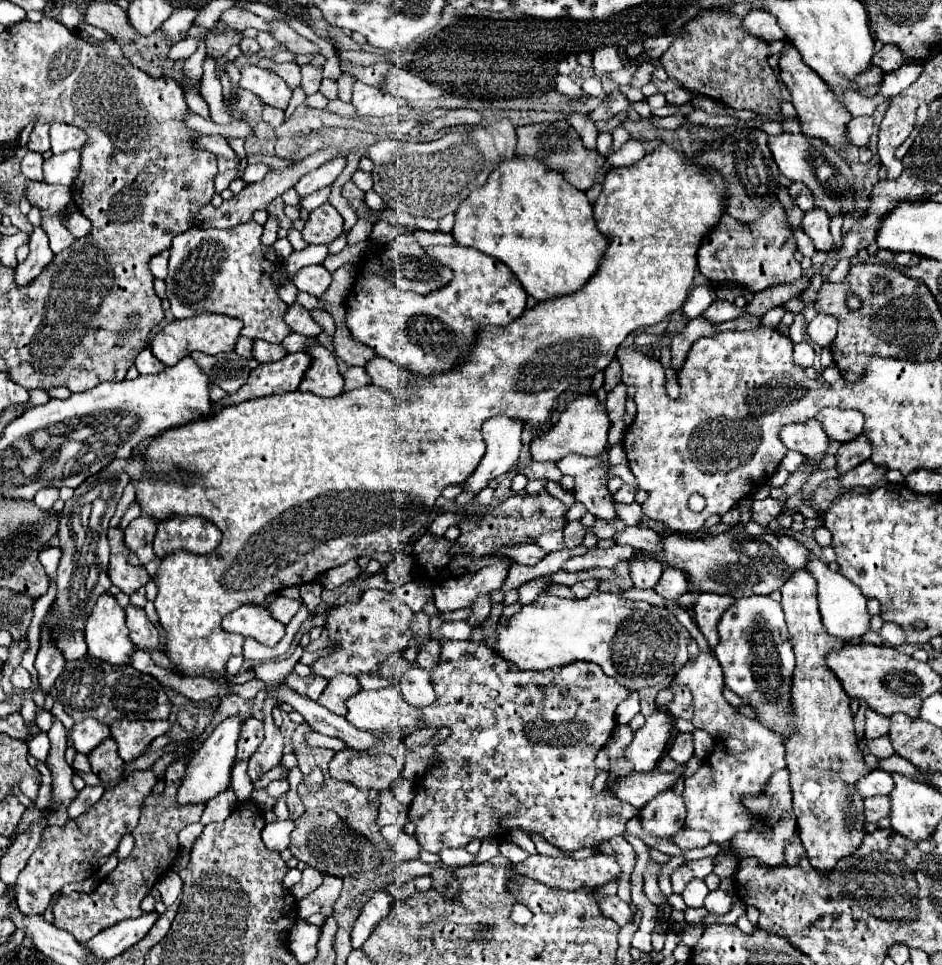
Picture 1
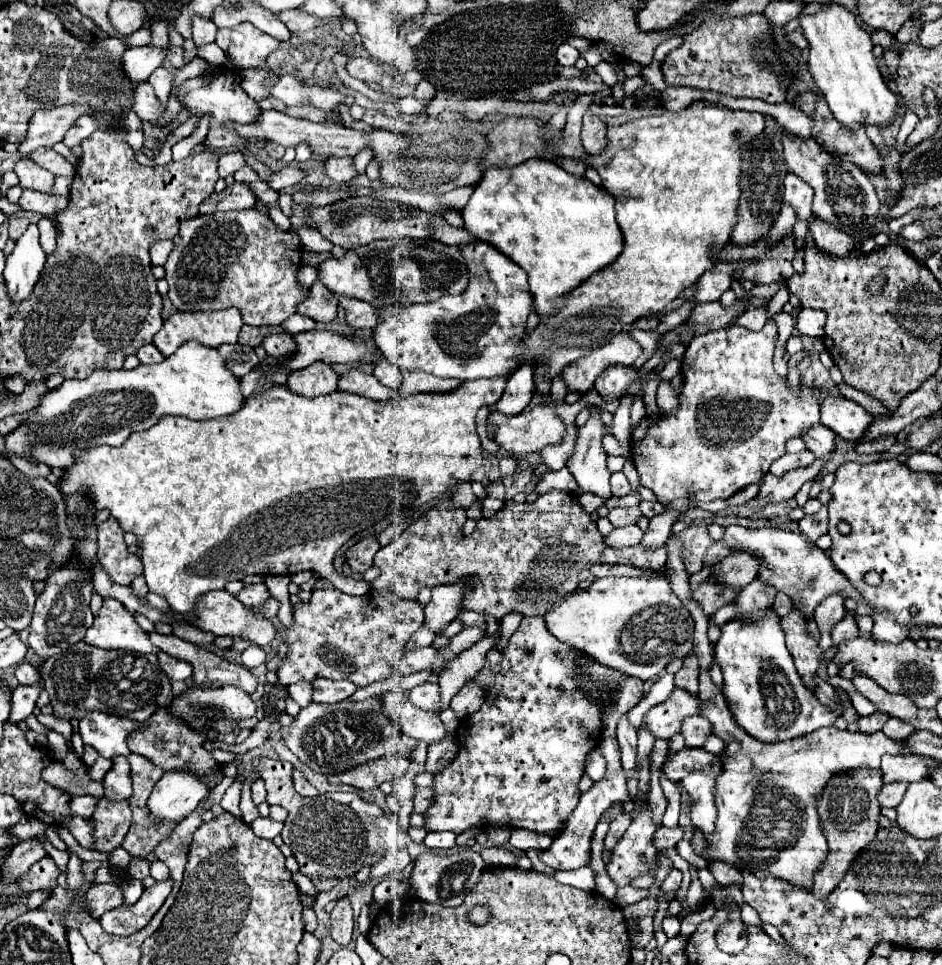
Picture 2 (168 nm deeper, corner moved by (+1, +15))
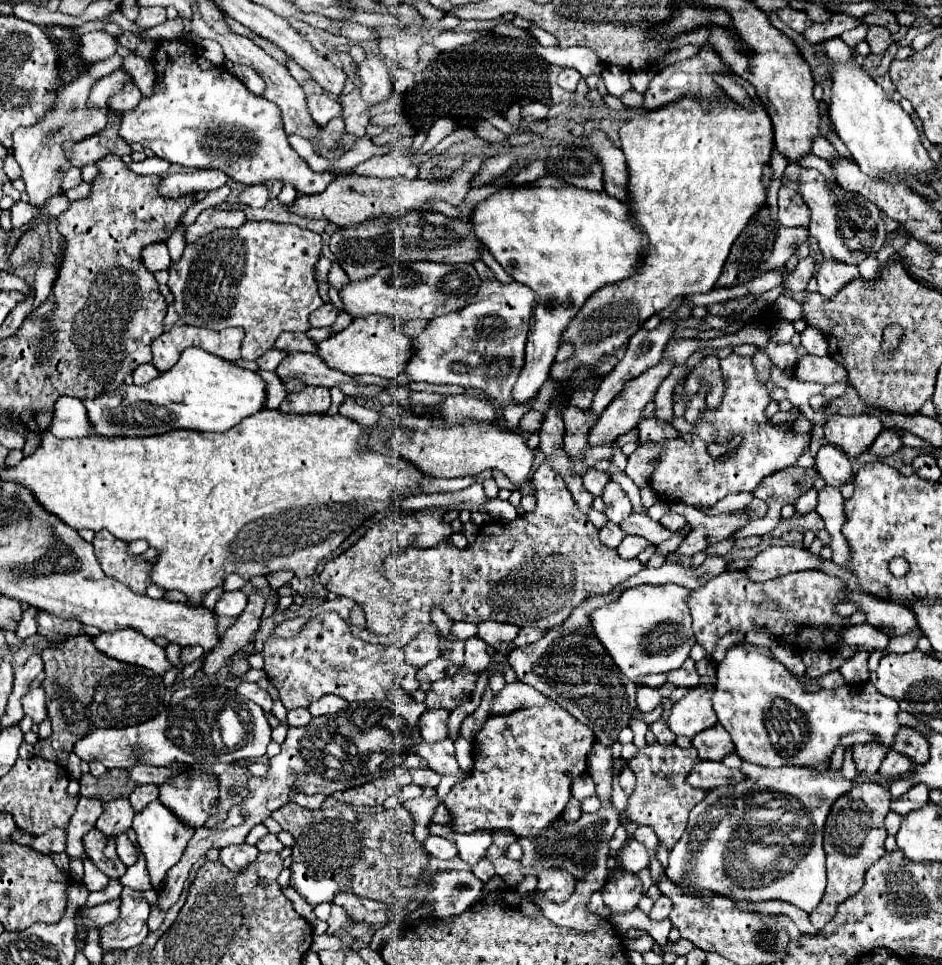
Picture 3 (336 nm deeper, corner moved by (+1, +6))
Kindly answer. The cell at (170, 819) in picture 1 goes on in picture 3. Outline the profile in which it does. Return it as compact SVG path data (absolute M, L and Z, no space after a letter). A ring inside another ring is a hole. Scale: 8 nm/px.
M137 785L137 787L133 789L133 793L129 795L129 801L131 801L135 813L141 813L141 809L143 809L149 801L153 801L153 785Z

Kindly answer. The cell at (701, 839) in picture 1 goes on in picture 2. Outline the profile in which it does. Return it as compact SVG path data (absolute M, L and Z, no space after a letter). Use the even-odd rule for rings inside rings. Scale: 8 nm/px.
M659 828L653 834L653 844L657 844L657 850L665 850L665 848L675 848L675 844L681 840L683 836L683 828Z

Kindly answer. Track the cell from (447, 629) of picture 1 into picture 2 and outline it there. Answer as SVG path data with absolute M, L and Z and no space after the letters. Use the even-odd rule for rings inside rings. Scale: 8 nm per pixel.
M459 612L459 620L463 622L465 628L471 628L471 626L485 628L485 626L487 626L485 616L483 616L483 614L477 614L477 612Z

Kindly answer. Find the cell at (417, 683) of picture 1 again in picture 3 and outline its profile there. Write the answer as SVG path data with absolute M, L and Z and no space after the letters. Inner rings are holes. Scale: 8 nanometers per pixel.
M427 709L419 719L421 737L427 741L441 741L447 737L447 709Z

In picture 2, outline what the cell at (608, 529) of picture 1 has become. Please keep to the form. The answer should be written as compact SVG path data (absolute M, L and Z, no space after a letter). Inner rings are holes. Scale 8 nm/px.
M613 508L607 518L615 528L627 526L627 524L637 524L637 520L641 518L641 510L639 508Z

